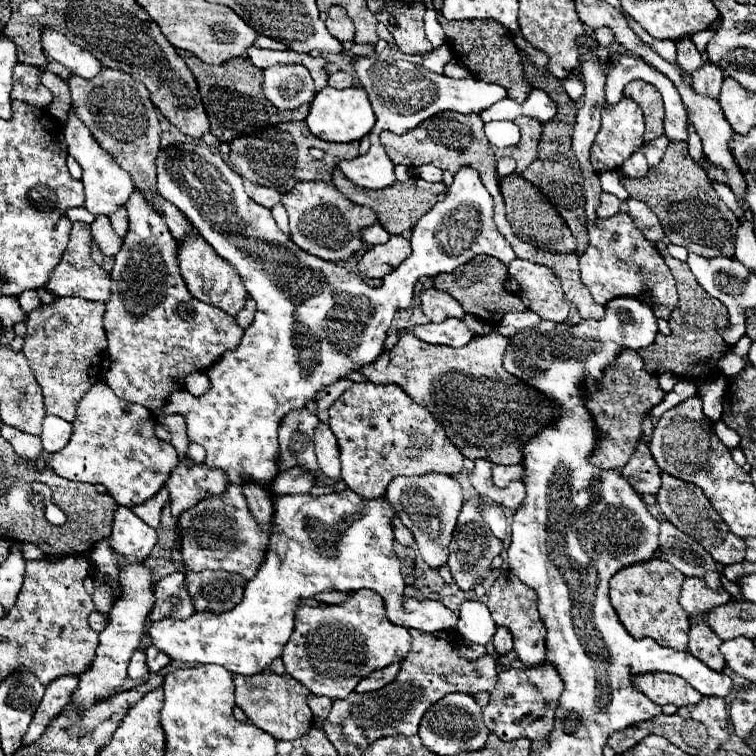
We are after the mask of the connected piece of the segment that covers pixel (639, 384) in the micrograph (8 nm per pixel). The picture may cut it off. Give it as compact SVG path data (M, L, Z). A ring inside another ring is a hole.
M623 348L615 360L605 368L601 382L587 378L583 382L583 402L591 414L591 418L597 422L597 434L599 442L595 444L595 452L591 452L591 464L599 468L611 468L619 470L623 468L631 454L635 452L635 446L641 432L641 418L663 400L663 392L659 390L657 378L651 376L643 368L643 360L635 350Z

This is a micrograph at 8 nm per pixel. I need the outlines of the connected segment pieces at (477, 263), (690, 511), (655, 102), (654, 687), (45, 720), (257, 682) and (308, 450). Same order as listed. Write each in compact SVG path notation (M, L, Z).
M479 254L467 264L455 268L455 272L451 274L439 274L433 282L437 290L443 290L451 294L455 300L459 300L467 314L473 314L489 322L491 326L497 326L503 314L515 312L515 310L527 310L527 306L513 292L505 290L505 280L507 280L507 266L489 254Z
M661 472L661 488L657 492L657 504L669 522L673 522L681 532L699 540L699 544L719 562L719 564L735 564L745 562L745 540L735 536L721 516L713 510L707 496L691 482L683 482L667 472Z
M633 80L625 86L623 92L627 98L637 102L645 114L645 142L651 142L659 136L663 136L663 100L653 84L647 84L643 80Z
M645 672L639 676L633 676L633 684L655 704L675 704L675 706L689 706L703 698L701 692L697 692L687 680L669 674L669 672Z
M63 676L59 680L53 680L47 688L45 688L45 696L33 716L33 722L27 730L27 734L23 736L23 746L35 742L39 736L43 736L43 732L47 730L47 724L59 716L59 712L69 704L69 698L73 694L73 690L77 688L77 676Z
M265 670L255 676L233 676L233 682L235 704L247 714L247 718L255 726L267 730L277 740L293 740L305 736L305 732L313 728L313 712L307 706L307 696L311 692L289 674L275 674Z
M309 410L291 412L283 418L279 426L279 468L287 470L293 466L301 466L309 472L321 474L315 460L313 434L319 424L319 418Z

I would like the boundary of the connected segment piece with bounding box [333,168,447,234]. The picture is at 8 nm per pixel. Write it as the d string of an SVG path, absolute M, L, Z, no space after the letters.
M335 168L333 172L333 184L349 198L353 200L355 204L361 204L361 206L367 206L371 208L375 214L377 214L377 220L379 224L389 232L389 234L401 234L403 230L411 230L415 226L415 220L419 220L419 216L427 214L435 202L437 202L437 196L447 192L447 186L443 182L427 182L423 178L409 178L407 182L395 182L393 186L387 186L387 188L381 188L381 190L365 190L365 188L359 188L355 186L353 182L349 182L341 170Z

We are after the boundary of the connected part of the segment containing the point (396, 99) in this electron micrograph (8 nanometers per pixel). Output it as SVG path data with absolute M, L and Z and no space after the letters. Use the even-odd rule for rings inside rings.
M365 56L365 58L353 58L351 64L363 90L369 94L369 102L377 118L377 124L369 132L371 140L375 140L375 136L379 136L383 130L405 134L419 122L445 110L455 110L461 114L471 112L479 114L487 110L491 104L507 98L507 90L499 84L487 84L479 78L453 80L443 74L435 74L423 66L415 66L411 62L385 62L379 58Z

